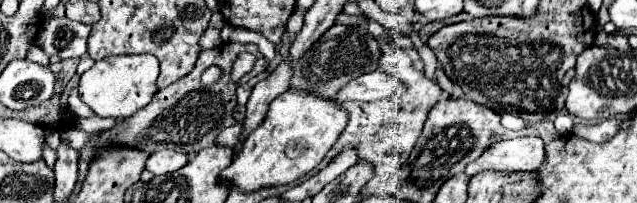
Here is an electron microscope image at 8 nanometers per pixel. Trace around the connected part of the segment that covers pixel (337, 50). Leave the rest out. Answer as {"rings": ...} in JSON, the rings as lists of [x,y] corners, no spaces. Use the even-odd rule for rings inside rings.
{"rings":[[[333,24],[305,54],[295,62],[291,86],[293,88],[313,88],[323,96],[335,96],[351,80],[377,70],[379,66],[379,42],[367,32],[365,26],[345,26]]]}

